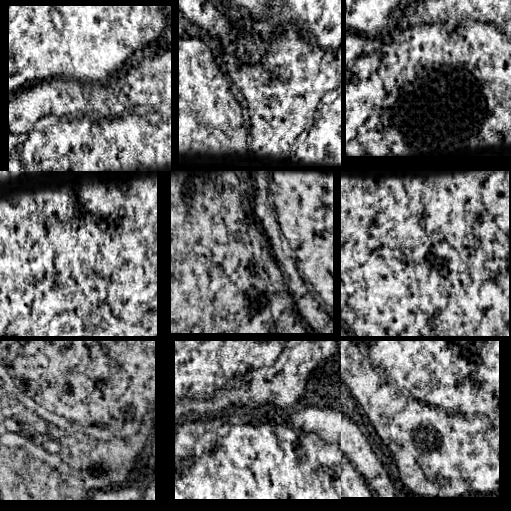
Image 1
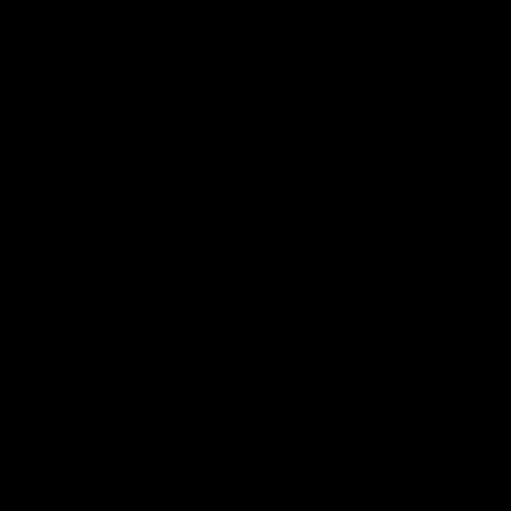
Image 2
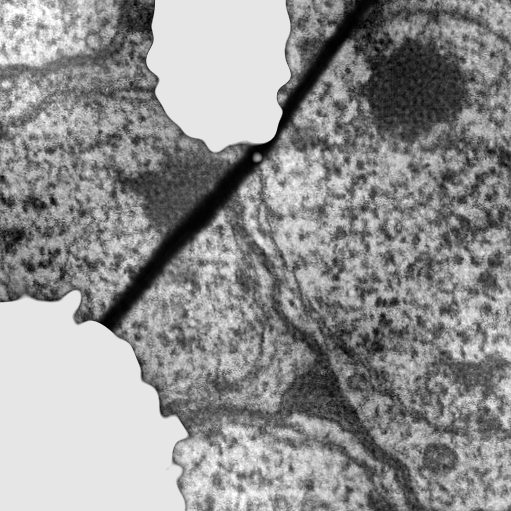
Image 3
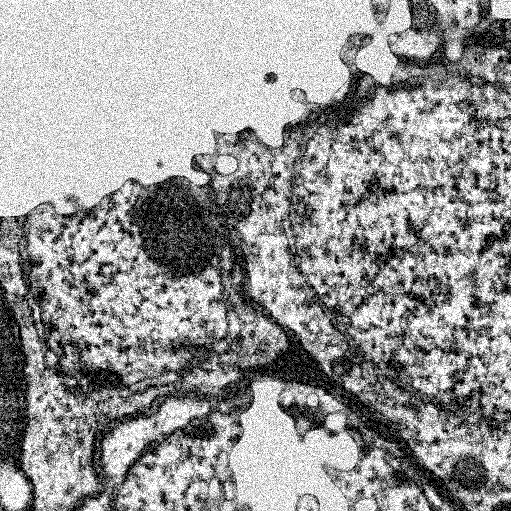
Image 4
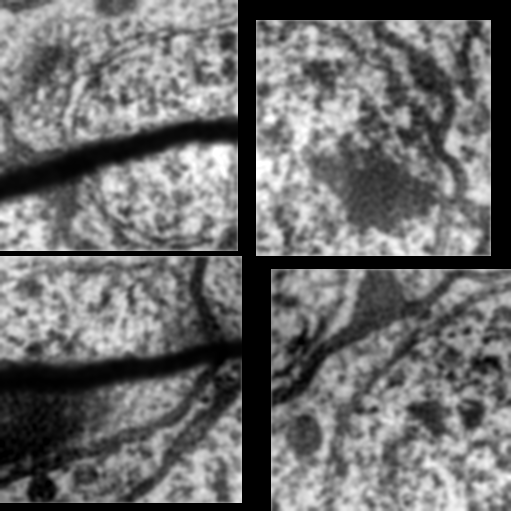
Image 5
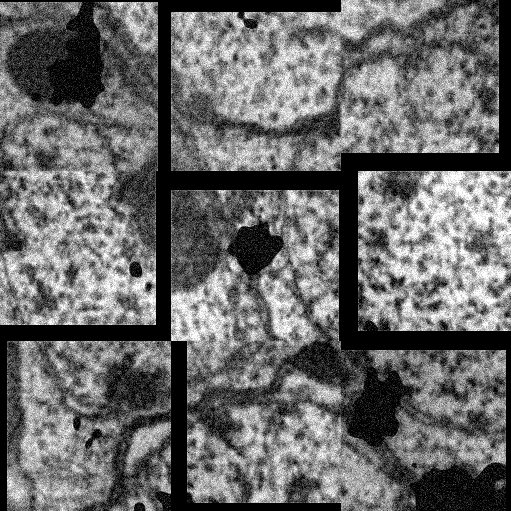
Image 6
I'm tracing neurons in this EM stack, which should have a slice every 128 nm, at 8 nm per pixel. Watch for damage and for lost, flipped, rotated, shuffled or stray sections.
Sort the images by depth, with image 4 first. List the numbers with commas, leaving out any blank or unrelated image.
4, 6, 5, 3, 1

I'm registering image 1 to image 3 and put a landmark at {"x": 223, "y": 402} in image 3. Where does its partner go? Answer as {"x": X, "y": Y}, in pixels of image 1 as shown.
{"x": 238, "y": 384}

